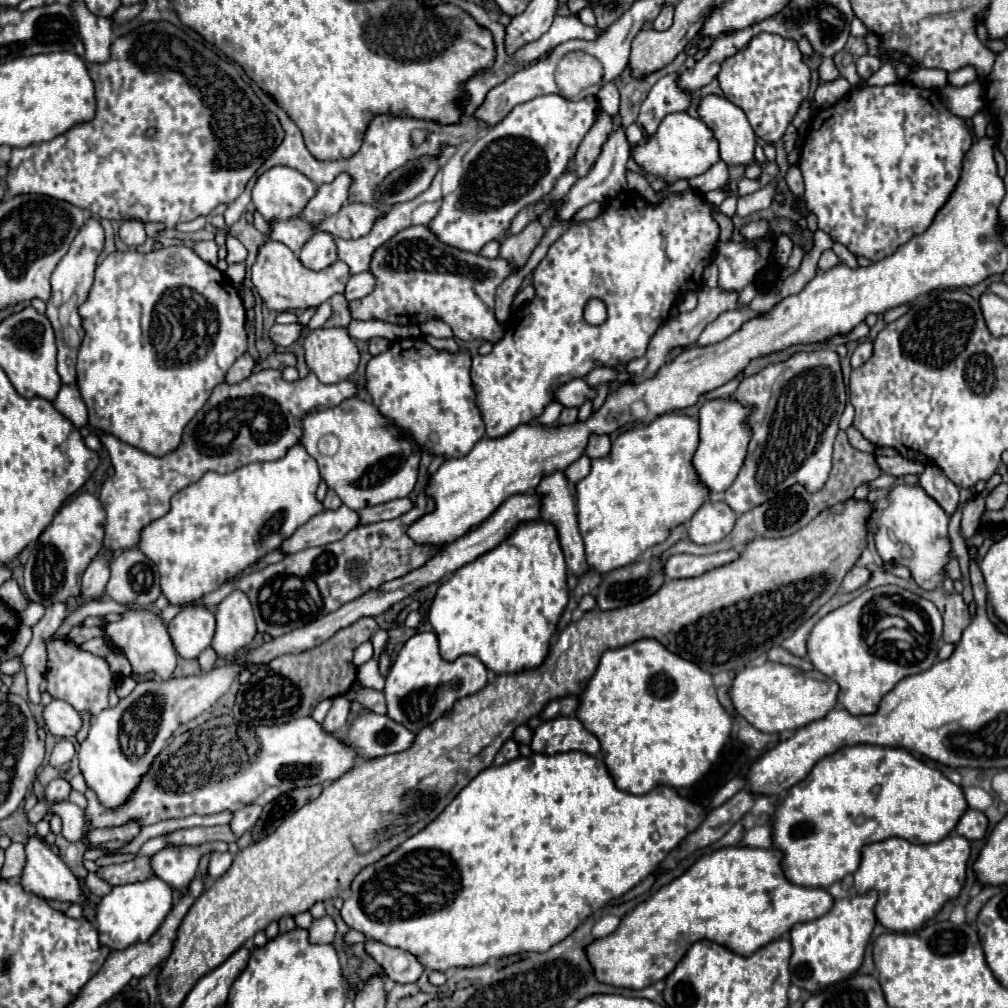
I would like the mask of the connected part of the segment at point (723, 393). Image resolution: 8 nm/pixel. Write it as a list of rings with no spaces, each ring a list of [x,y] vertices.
[[[738,374],[734,380],[730,380],[730,382],[726,382],[726,384],[718,386],[718,388],[714,388],[714,390],[710,390],[710,392],[706,392],[706,394],[704,394],[704,398],[708,398],[708,400],[712,400],[712,398],[728,398],[728,396],[732,394],[732,390],[736,390],[736,386],[738,386],[740,378],[744,378],[744,376],[742,376],[742,374]]]

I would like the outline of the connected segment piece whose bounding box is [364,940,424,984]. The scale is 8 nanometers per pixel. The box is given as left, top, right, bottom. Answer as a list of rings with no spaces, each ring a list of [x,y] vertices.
[[[366,940],[364,950],[368,956],[372,956],[376,960],[376,964],[380,968],[384,968],[384,972],[388,974],[388,978],[392,982],[398,982],[398,984],[416,982],[424,972],[424,966],[410,952],[390,948],[390,946],[386,946],[382,942],[374,942],[374,940]]]

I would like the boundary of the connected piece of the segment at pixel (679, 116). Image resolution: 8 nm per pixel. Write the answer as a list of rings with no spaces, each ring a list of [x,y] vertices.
[[[686,112],[668,114],[656,134],[648,136],[646,142],[632,146],[630,158],[642,168],[644,174],[662,178],[668,184],[674,184],[676,180],[690,180],[694,176],[704,174],[712,164],[718,162],[718,142],[712,134],[712,130],[700,120],[692,118]]]

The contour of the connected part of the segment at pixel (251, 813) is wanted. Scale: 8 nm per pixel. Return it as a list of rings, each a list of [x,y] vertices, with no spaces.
[[[246,804],[244,808],[236,810],[234,818],[230,822],[234,834],[242,836],[248,828],[252,828],[256,824],[256,820],[260,818],[260,812],[262,812],[262,806],[258,806],[258,804]]]

